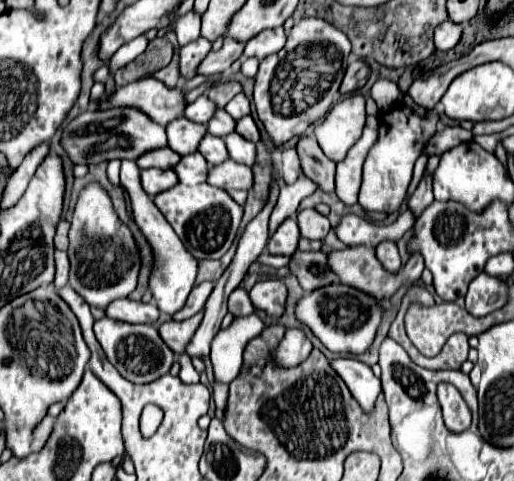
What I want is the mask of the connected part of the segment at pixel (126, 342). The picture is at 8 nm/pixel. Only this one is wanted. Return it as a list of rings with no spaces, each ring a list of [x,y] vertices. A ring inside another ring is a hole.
[[[105,317],[95,321],[95,337],[101,343],[107,359],[131,383],[151,383],[169,373],[173,365],[173,351],[161,341],[161,335],[153,325],[131,325]]]

